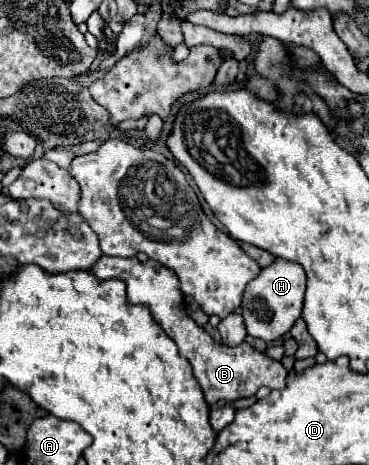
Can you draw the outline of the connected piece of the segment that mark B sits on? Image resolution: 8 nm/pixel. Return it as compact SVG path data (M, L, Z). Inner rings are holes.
M104 255L96 263L96 267L92 267L92 273L98 279L122 279L128 285L128 301L142 303L142 305L150 307L156 323L160 323L160 327L170 335L170 339L176 341L180 355L190 363L192 375L196 377L208 407L216 405L220 399L234 403L236 399L256 395L256 391L262 385L266 385L270 389L286 387L288 371L278 361L266 357L264 353L256 351L248 343L240 343L236 347L220 345L202 327L198 327L189 315L186 315L180 281L176 279L176 273L170 271L168 267L164 267L152 259L146 263L140 263L136 257L124 259L124 257L106 257Z

